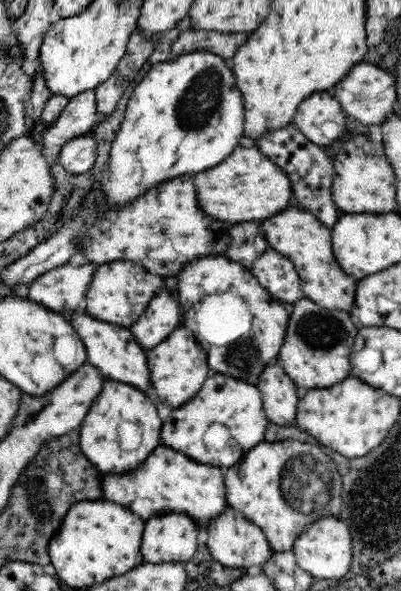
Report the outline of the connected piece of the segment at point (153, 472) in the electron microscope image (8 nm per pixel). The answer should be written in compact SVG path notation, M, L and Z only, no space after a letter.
M158 444L152 454L138 466L134 468L132 472L124 472L124 474L106 474L102 478L100 474L100 480L102 484L100 487L104 488L104 496L106 500L112 500L112 502L118 502L126 508L130 508L134 514L142 516L142 518L161 517L166 514L172 514L172 512L183 512L187 514L196 524L199 524L202 528L206 528L218 514L222 514L226 508L229 507L226 498L225 482L222 477L222 472L218 467L198 464L191 458L188 458L185 454L172 450L165 444Z

